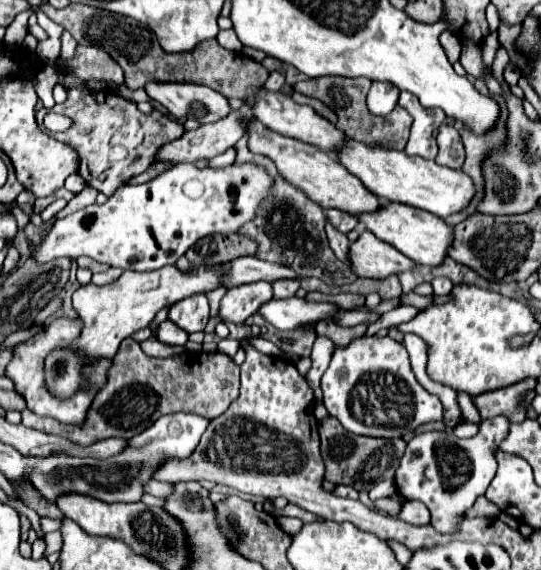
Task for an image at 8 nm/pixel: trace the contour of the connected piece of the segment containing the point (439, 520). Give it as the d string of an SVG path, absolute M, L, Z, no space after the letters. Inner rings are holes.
M499 415L495 419L485 419L479 433L471 439L459 439L453 433L447 431L427 431L427 433L417 433L405 449L405 455L401 459L401 465L395 471L395 487L397 493L401 493L403 499L415 499L427 505L431 511L431 525L441 531L441 533L453 533L457 525L463 521L463 513L475 503L477 497L481 497L489 483L493 481L493 475L497 471L497 459L495 459L495 449L503 441L503 437L509 431L509 421Z

